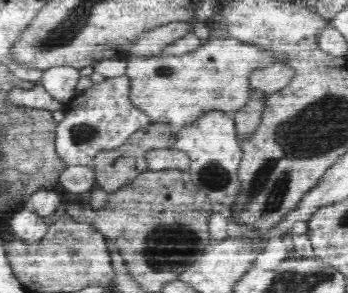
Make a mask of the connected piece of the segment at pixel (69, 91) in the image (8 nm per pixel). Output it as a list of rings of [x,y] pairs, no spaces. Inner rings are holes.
[[[54,66],[43,70],[41,85],[57,101],[66,103],[76,95],[80,70],[72,66]]]

